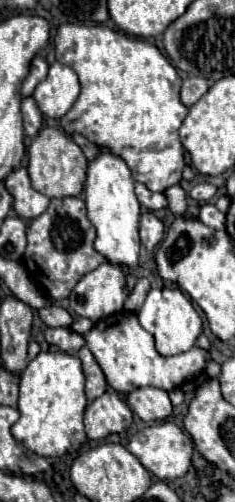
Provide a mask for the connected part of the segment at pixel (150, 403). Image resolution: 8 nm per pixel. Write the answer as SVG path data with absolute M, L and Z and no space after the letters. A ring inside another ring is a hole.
M137 387L125 395L133 413L137 413L143 421L165 419L171 415L173 407L167 397L167 391L155 387Z

